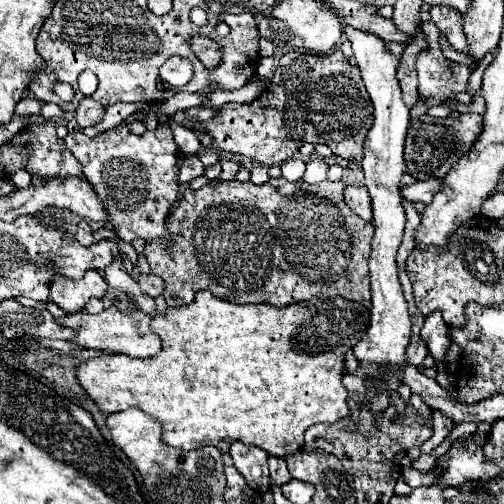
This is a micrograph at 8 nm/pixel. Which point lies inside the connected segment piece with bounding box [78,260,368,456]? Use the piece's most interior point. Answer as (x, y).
(253, 372)

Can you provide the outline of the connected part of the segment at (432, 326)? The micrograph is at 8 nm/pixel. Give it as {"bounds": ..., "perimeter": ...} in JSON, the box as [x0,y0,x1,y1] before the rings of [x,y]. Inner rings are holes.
{"bounds":[422,312,450,360],"perimeter":[[[432,312],[426,316],[426,322],[422,326],[422,340],[426,342],[432,358],[436,360],[444,360],[446,350],[450,346],[450,338],[448,338],[448,326],[442,320],[440,312]]]}

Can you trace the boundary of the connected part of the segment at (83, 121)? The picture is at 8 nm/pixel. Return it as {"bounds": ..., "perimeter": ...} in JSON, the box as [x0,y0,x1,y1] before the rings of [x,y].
{"bounds":[74,98,106,128],"perimeter":[[[84,98],[84,100],[78,104],[78,108],[76,108],[74,114],[76,114],[78,126],[80,126],[80,128],[88,128],[88,126],[100,124],[102,118],[104,118],[104,112],[106,112],[106,108],[104,108],[100,102],[96,102],[96,100],[92,100],[92,98]]]}

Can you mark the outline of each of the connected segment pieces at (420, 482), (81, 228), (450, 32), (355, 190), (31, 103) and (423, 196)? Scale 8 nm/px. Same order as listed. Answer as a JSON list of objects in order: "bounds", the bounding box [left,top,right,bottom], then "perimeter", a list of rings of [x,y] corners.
[{"bounds":[402,468,434,488],"perimeter":[[[404,468],[404,470],[402,470],[402,476],[404,476],[404,480],[406,480],[406,484],[408,484],[410,488],[428,486],[428,484],[432,484],[432,480],[434,480],[434,474],[432,474],[432,472],[428,472],[426,476],[420,476],[420,472],[414,470],[414,468]]]},{"bounds":[76,220,94,246],"perimeter":[[[82,220],[82,222],[78,224],[76,240],[78,240],[82,246],[90,246],[90,244],[94,242],[94,238],[92,238],[92,228],[88,226],[88,222],[86,222],[86,220]]]},{"bounds":[430,6,468,54],"perimeter":[[[432,6],[430,16],[432,16],[430,20],[440,28],[440,32],[444,32],[448,42],[454,46],[454,50],[468,54],[468,40],[462,32],[466,14],[450,6]]]},{"bounds":[344,186,372,220],"perimeter":[[[348,186],[344,190],[344,200],[346,204],[364,220],[372,220],[372,204],[370,204],[370,196],[368,190],[364,186]]]},{"bounds":[16,98,42,114],"perimeter":[[[22,98],[20,104],[16,106],[16,114],[40,114],[40,108],[42,108],[42,102],[36,100],[36,98]]]},{"bounds":[402,178,444,204],"perimeter":[[[432,178],[432,180],[422,180],[422,182],[414,182],[406,188],[402,188],[402,198],[410,200],[410,202],[424,202],[424,204],[430,204],[434,194],[440,192],[444,188],[444,180],[438,180],[438,178]]]}]

